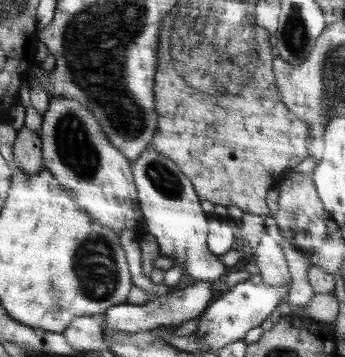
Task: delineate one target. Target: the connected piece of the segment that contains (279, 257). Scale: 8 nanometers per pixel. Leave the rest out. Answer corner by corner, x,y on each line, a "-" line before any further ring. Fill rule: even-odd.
267,232
260,236
260,245
253,253
252,261
260,269
260,277
266,284
280,286
292,282
281,248

